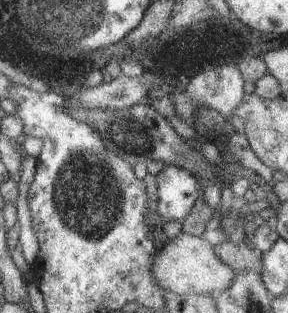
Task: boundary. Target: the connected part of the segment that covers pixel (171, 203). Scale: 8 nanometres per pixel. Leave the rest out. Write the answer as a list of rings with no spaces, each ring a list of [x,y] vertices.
[[[174,164],[165,165],[156,174],[158,205],[162,222],[183,222],[199,196],[202,181],[188,170]]]

